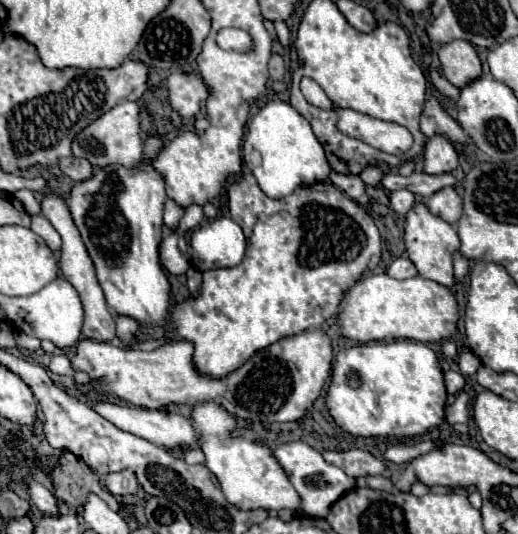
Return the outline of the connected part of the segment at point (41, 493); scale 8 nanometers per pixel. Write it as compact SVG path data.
M30 480L30 482L28 482L28 492L30 492L34 504L40 508L42 514L46 514L46 516L50 516L50 514L52 514L52 516L58 516L58 514L60 514L58 500L56 500L56 496L54 496L46 486L42 486L42 484L36 482L36 480Z

